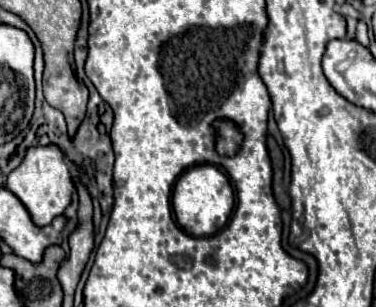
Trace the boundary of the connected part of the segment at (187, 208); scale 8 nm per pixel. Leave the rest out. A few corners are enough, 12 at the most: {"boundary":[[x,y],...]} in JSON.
{"boundary":[[214,165],[178,179],[172,207],[184,231],[218,233],[234,209],[234,189]]}

